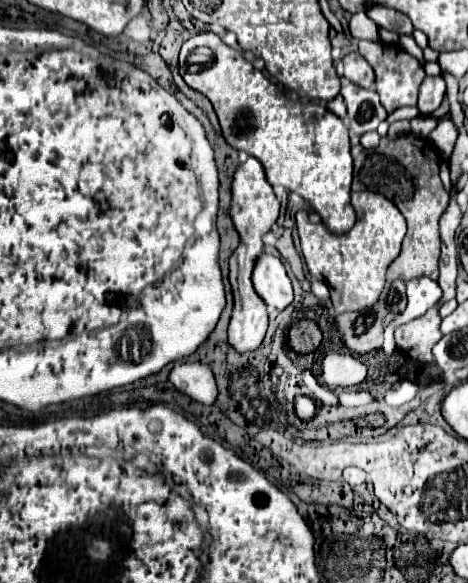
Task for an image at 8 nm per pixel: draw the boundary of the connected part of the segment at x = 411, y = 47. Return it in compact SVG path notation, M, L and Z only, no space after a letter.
M400 36L400 44L402 44L402 48L404 48L408 54L412 54L414 58L418 58L422 64L426 64L422 50L418 48L418 44L414 42L414 38L412 38L412 36Z

